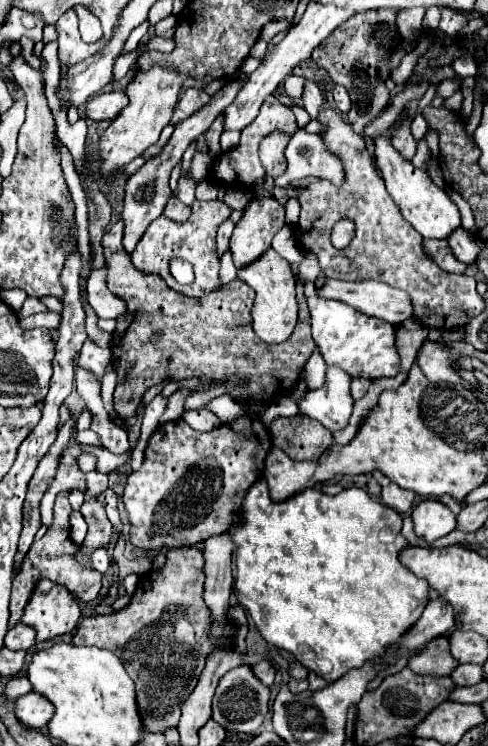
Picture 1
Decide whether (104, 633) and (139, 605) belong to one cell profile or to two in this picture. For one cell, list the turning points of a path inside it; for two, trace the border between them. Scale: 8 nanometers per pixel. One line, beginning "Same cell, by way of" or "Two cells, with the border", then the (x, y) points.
Same cell, by way of (123, 623)

